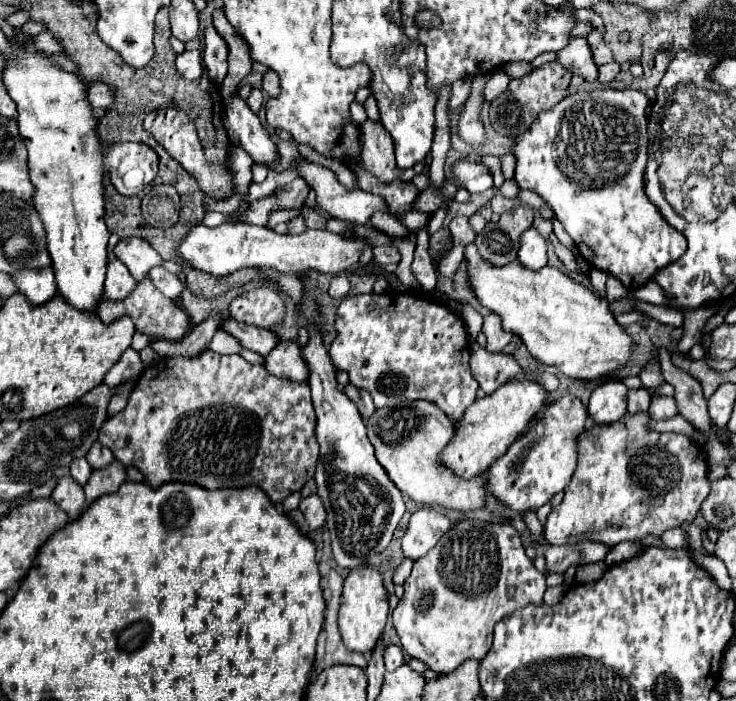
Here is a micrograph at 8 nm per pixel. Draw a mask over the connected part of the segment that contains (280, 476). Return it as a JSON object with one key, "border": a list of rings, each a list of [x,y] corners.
{"border":[[[207,350],[205,354],[197,356],[197,358],[169,358],[169,362],[161,360],[159,364],[149,366],[137,380],[127,406],[115,414],[109,416],[99,432],[99,440],[101,444],[105,444],[117,462],[121,462],[123,466],[135,466],[143,476],[145,482],[153,488],[161,486],[161,482],[169,482],[169,480],[185,480],[185,482],[193,482],[199,484],[203,488],[231,488],[231,486],[261,486],[261,490],[265,494],[269,494],[269,498],[273,502],[283,502],[291,492],[297,492],[303,488],[303,484],[307,480],[313,478],[315,474],[315,464],[319,458],[319,446],[315,442],[313,436],[313,426],[315,426],[315,412],[313,412],[313,404],[311,404],[311,394],[309,394],[309,386],[301,384],[301,382],[289,382],[289,380],[281,380],[273,374],[269,374],[265,370],[265,366],[261,364],[249,364],[245,358],[241,358],[239,354],[231,354],[231,356],[221,356],[215,354],[211,350]]]}

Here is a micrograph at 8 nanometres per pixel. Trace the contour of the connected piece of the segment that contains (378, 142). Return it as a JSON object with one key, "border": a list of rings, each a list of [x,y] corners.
{"border":[[[367,120],[361,128],[361,160],[363,168],[373,174],[379,182],[395,182],[401,178],[401,170],[395,164],[393,140],[391,134],[371,120]]]}

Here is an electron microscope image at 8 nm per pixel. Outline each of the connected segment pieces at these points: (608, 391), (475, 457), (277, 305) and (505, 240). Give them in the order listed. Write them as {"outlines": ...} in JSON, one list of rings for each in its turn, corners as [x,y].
{"outlines":[[[[623,382],[599,384],[589,400],[589,416],[595,424],[613,424],[627,414],[627,392]]],[[[513,378],[511,382],[505,382],[501,388],[497,388],[493,394],[475,400],[473,406],[465,412],[463,420],[457,422],[455,440],[449,442],[449,446],[445,448],[441,462],[447,462],[447,466],[461,478],[473,478],[487,472],[489,466],[497,458],[501,458],[507,448],[519,438],[531,418],[545,406],[547,398],[549,392],[537,380]]],[[[257,288],[247,292],[245,296],[235,298],[231,302],[229,312],[239,322],[253,324],[259,328],[269,328],[273,322],[279,322],[283,318],[285,306],[273,290]]],[[[517,208],[499,218],[497,224],[489,222],[483,232],[477,234],[475,244],[483,260],[489,264],[509,264],[517,260],[519,238],[533,224],[533,210]]]]}

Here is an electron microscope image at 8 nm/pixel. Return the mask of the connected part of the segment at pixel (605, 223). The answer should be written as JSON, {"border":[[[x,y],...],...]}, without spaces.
{"border":[[[579,90],[563,98],[553,110],[541,112],[537,122],[515,140],[515,182],[537,192],[555,212],[565,232],[575,240],[579,254],[597,270],[613,274],[633,292],[653,280],[659,268],[679,260],[687,250],[687,238],[661,216],[645,194],[645,166],[649,150],[647,122],[653,102],[639,90]]]}

